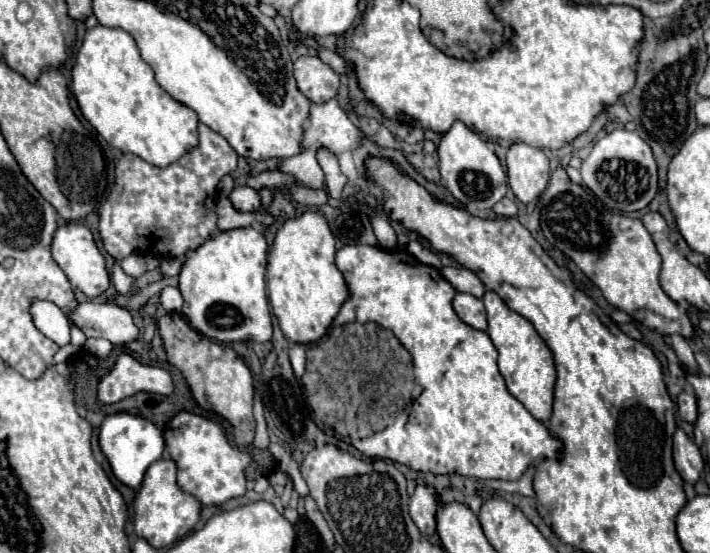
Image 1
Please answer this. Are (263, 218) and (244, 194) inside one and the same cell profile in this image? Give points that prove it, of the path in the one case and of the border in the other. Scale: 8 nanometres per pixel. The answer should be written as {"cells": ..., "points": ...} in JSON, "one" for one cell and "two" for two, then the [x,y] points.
{"cells":"two","points":[[228,196],[228,199],[230,200],[232,207],[234,207],[236,211],[262,211]]}

